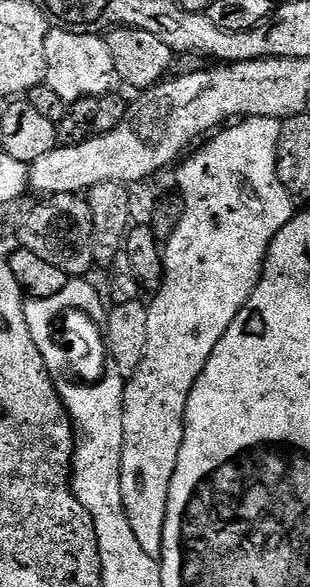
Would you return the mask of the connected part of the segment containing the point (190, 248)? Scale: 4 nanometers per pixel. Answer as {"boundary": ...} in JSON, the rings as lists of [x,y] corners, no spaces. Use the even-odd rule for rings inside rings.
{"boundary":[[[269,117],[237,120],[221,128],[211,138],[213,141],[209,145],[201,144],[195,150],[197,153],[179,166],[181,169],[176,181],[180,184],[178,191],[184,199],[182,223],[163,248],[164,279],[159,289],[155,290],[153,297],[156,298],[148,305],[146,351],[142,363],[127,378],[124,387],[124,450],[120,464],[122,503],[138,544],[151,557],[159,558],[162,551],[170,479],[174,479],[178,451],[182,451],[184,416],[190,391],[198,375],[202,375],[210,355],[214,355],[218,339],[226,335],[230,323],[234,323],[238,311],[242,311],[258,287],[274,235],[278,235],[278,231],[282,231],[282,227],[286,227],[286,223],[290,223],[294,216],[292,196],[286,187],[282,187],[276,170],[280,126],[280,121]]]}

